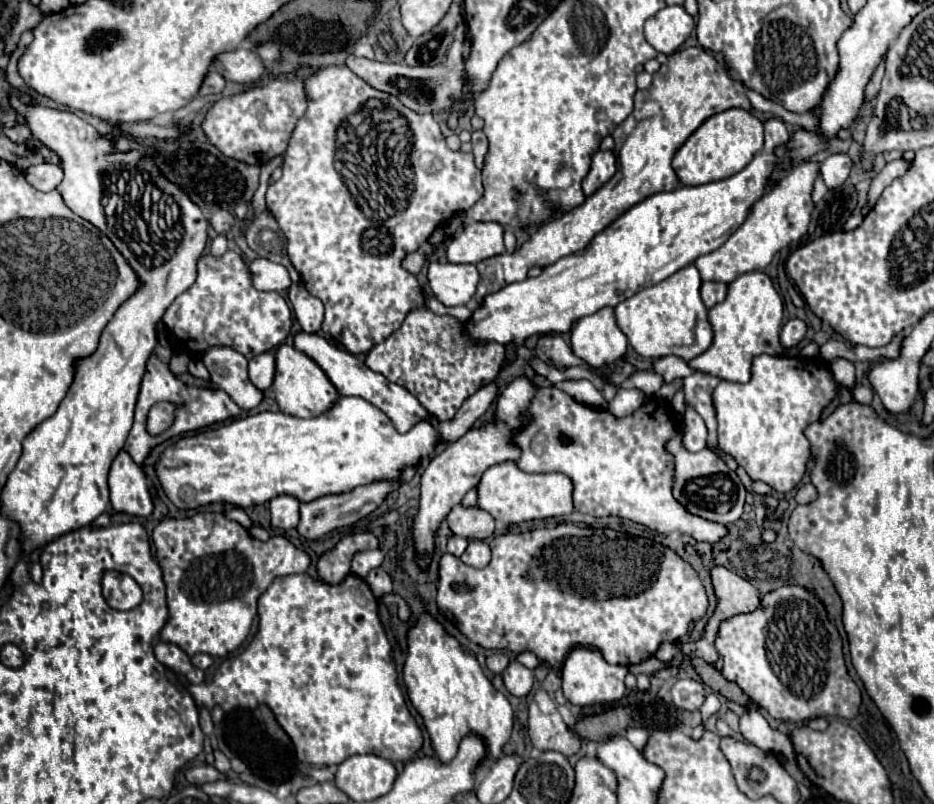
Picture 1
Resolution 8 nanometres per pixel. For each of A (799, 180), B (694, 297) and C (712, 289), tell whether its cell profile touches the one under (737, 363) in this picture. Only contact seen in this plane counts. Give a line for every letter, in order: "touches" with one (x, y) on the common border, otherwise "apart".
A: touches (746, 272)
B: touches (712, 337)
C: touches (723, 300)

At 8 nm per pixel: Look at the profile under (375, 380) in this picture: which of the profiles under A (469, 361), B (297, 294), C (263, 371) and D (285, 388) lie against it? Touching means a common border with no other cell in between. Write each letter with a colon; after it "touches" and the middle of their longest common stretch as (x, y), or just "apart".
A: touches (399, 385)
B: touches (308, 332)
C: apart
D: touches (316, 364)

